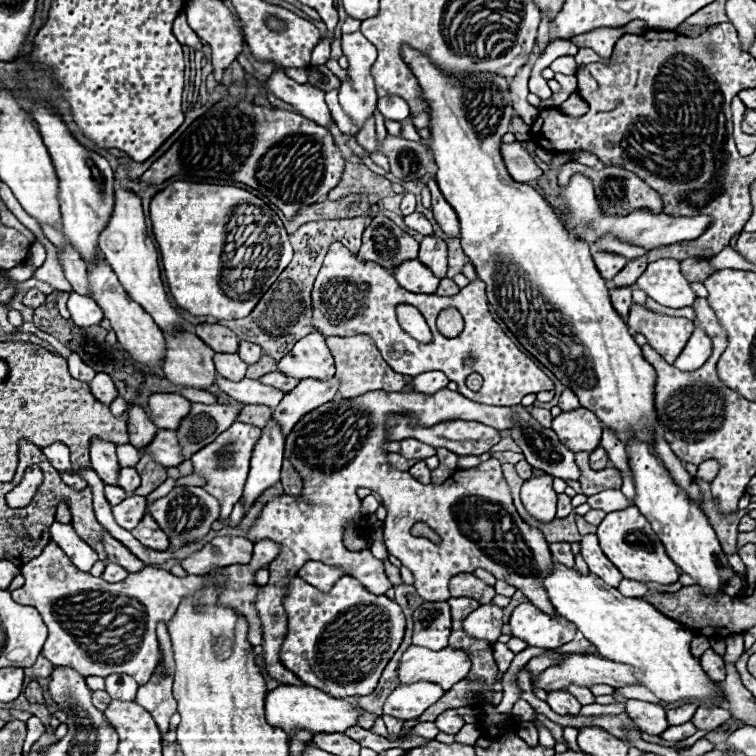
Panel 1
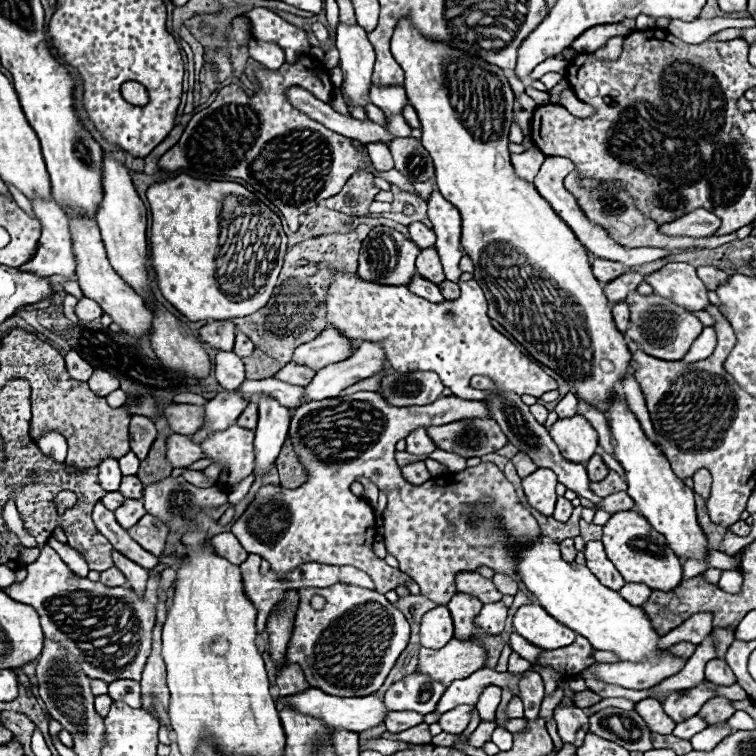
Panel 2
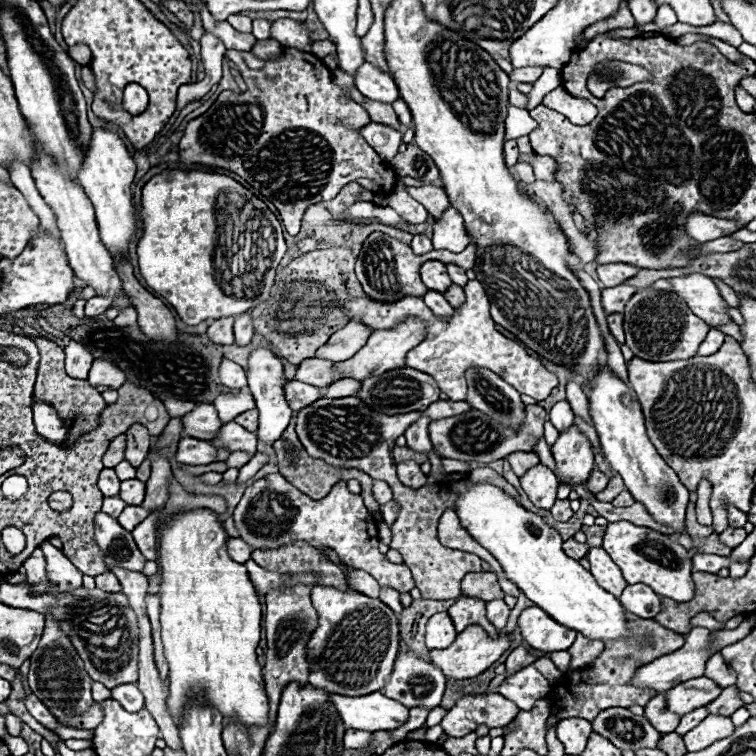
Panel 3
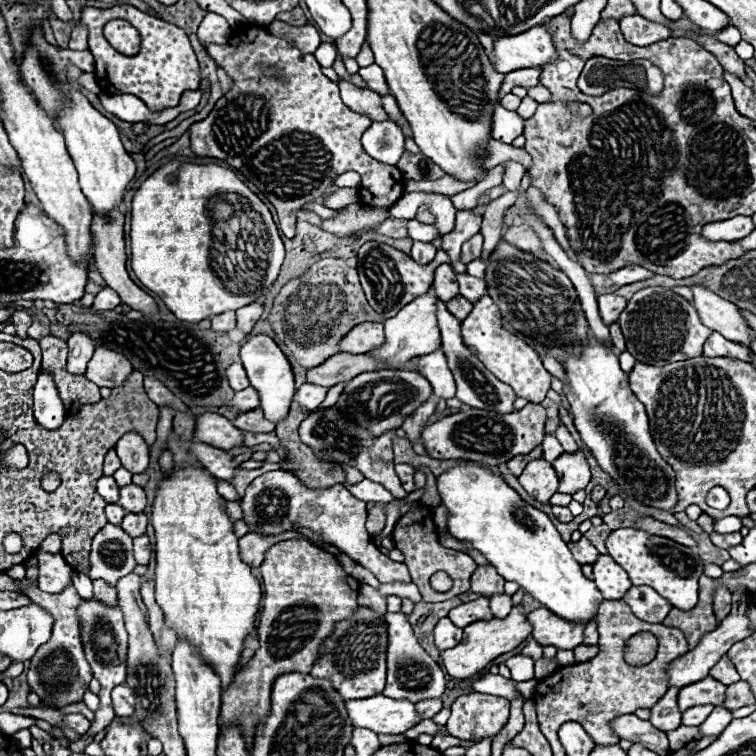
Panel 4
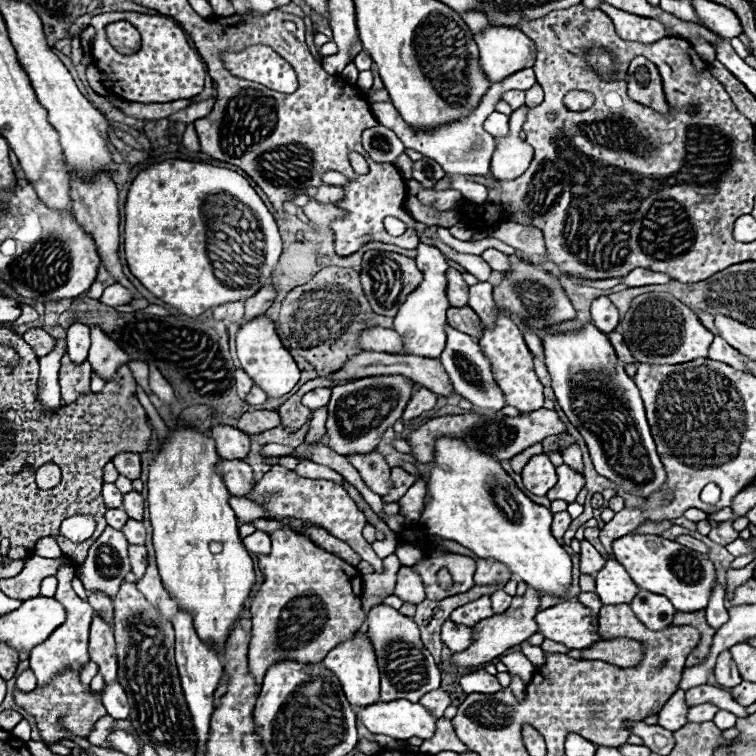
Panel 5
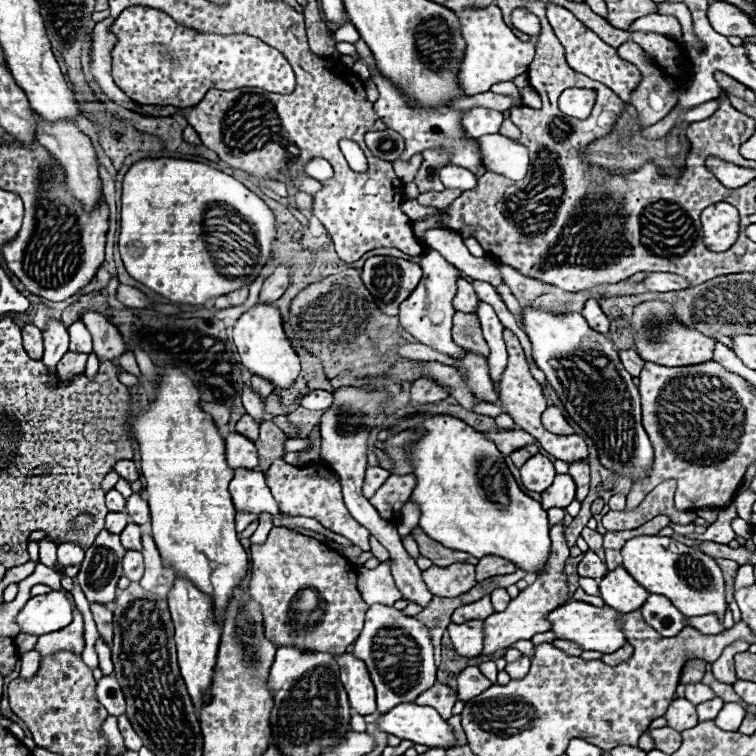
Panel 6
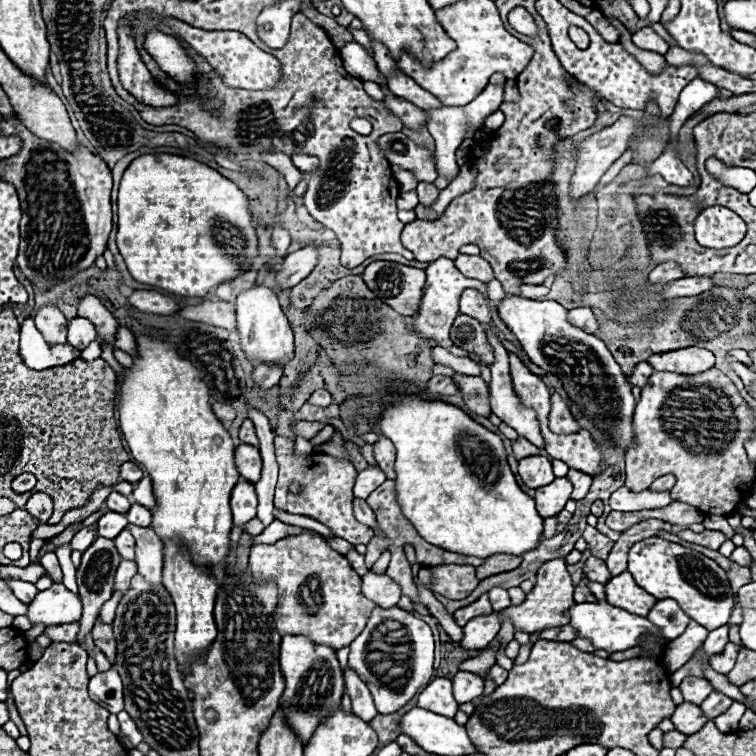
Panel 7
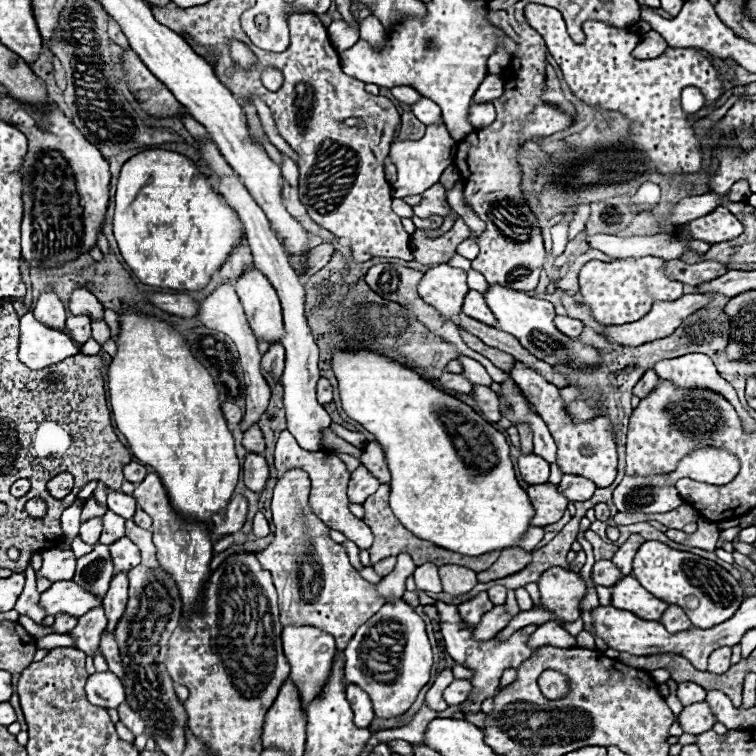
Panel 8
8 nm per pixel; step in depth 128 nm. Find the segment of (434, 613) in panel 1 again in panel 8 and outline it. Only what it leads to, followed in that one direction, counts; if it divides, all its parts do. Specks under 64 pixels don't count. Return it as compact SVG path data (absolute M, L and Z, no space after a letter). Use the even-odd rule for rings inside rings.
M494 606L490 612L482 616L482 620L474 626L474 640L490 640L494 638L502 628L506 628L510 622L510 616L506 614L504 606Z

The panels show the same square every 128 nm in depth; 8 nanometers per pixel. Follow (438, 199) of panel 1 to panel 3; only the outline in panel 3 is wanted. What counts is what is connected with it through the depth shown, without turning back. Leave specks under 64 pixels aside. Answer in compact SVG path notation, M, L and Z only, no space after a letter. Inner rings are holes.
M446 208L442 218L434 222L434 236L432 236L436 250L460 252L470 244L470 236L464 230L464 220L456 208ZM446 264L446 268L448 268L448 276L452 278L452 282L454 282L454 284L464 286L464 284L468 282L468 278L466 278L464 270L462 270L462 268L458 268L456 264Z

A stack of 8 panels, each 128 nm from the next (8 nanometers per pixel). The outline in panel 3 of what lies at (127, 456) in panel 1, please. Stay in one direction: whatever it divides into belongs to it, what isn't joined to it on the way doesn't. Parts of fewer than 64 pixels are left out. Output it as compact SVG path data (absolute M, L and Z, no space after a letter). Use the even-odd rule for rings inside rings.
M122 460L116 468L116 474L118 474L118 478L120 480L130 480L130 478L136 478L136 468L132 466L132 464L128 464L126 460Z

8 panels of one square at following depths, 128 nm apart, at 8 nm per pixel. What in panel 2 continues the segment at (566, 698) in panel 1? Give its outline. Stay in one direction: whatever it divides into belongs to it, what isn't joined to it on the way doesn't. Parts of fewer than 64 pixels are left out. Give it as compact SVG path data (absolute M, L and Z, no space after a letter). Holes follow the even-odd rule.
M570 704L570 706L556 706L554 708L554 720L558 724L558 734L564 742L574 744L576 748L582 744L586 732L588 732L588 714ZM582 728L582 736L576 736L576 732Z

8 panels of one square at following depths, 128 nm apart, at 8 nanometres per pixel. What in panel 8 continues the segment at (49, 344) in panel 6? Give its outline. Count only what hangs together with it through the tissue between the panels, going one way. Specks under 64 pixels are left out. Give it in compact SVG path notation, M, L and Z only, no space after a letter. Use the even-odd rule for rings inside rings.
M54 292L40 294L40 298L38 298L36 306L34 306L34 316L44 326L56 328L56 330L62 330L64 328L64 322L66 322L64 306L62 306L62 302L58 300L58 296Z

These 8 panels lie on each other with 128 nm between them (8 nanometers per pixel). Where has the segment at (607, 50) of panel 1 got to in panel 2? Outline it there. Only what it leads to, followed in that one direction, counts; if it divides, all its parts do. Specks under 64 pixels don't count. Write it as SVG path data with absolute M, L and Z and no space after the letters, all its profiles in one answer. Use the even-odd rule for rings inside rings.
M624 20L618 24L604 24L600 28L590 28L588 32L580 34L572 42L572 48L576 52L594 52L594 50L602 48L610 38L628 36L632 30L634 30L634 20Z

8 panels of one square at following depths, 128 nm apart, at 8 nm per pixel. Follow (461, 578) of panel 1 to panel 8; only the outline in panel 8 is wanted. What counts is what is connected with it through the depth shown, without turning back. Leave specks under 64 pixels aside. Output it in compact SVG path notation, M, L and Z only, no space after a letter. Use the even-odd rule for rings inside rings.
M508 548L500 552L500 558L484 572L478 572L478 582L490 582L496 578L504 578L510 576L514 572L520 572L522 568L526 568L530 564L532 556L530 552L522 550L522 548Z

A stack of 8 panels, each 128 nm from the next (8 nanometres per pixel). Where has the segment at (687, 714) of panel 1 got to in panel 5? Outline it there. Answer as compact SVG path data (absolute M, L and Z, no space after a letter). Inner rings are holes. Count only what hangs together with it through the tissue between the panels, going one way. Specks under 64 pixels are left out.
M702 684L696 688L686 690L686 704L688 706L696 706L696 704L716 704L718 708L728 708L728 712L736 712L738 718L748 716L744 706L740 706L738 702L734 702L734 698L730 696L730 692L712 686L712 684Z

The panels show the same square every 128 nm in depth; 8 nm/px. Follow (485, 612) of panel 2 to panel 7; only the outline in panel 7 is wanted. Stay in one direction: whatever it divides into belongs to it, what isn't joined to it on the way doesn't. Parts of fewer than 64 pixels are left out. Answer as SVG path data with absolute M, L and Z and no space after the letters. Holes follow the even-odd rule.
M496 586L488 594L490 594L490 602L492 602L494 612L500 612L500 610L504 610L504 608L510 606L510 596L508 596L508 592L504 588Z

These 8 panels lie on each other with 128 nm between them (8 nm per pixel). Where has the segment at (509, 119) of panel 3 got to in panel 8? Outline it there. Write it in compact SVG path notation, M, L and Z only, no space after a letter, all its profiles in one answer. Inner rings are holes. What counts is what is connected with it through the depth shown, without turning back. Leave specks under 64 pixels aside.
M488 74L486 80L480 84L480 88L476 90L472 102L492 102L496 98L500 98L504 92L504 80L502 76L496 76L496 74ZM422 98L420 102L412 104L412 112L414 116L424 122L426 126L432 126L432 124L440 124L442 122L442 112L438 108L438 104L434 104L432 100L428 98Z

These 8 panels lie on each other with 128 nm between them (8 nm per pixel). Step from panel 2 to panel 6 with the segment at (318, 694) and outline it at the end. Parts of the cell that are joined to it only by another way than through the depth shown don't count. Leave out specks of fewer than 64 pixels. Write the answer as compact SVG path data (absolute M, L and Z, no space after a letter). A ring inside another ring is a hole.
M404 702L382 714L376 724L386 734L398 736L400 740L412 740L414 744L424 744L428 748L448 750L454 746L452 728L430 706Z

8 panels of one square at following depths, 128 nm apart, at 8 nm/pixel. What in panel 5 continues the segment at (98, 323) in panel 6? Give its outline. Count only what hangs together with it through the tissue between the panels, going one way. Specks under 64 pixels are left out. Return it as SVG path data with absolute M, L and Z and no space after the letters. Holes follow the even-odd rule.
M94 326L92 328L92 348L90 348L88 362L92 364L94 374L108 382L108 380L114 378L114 374L120 366L130 362L130 356L118 344L114 344L108 336L104 336L104 332L100 328Z

